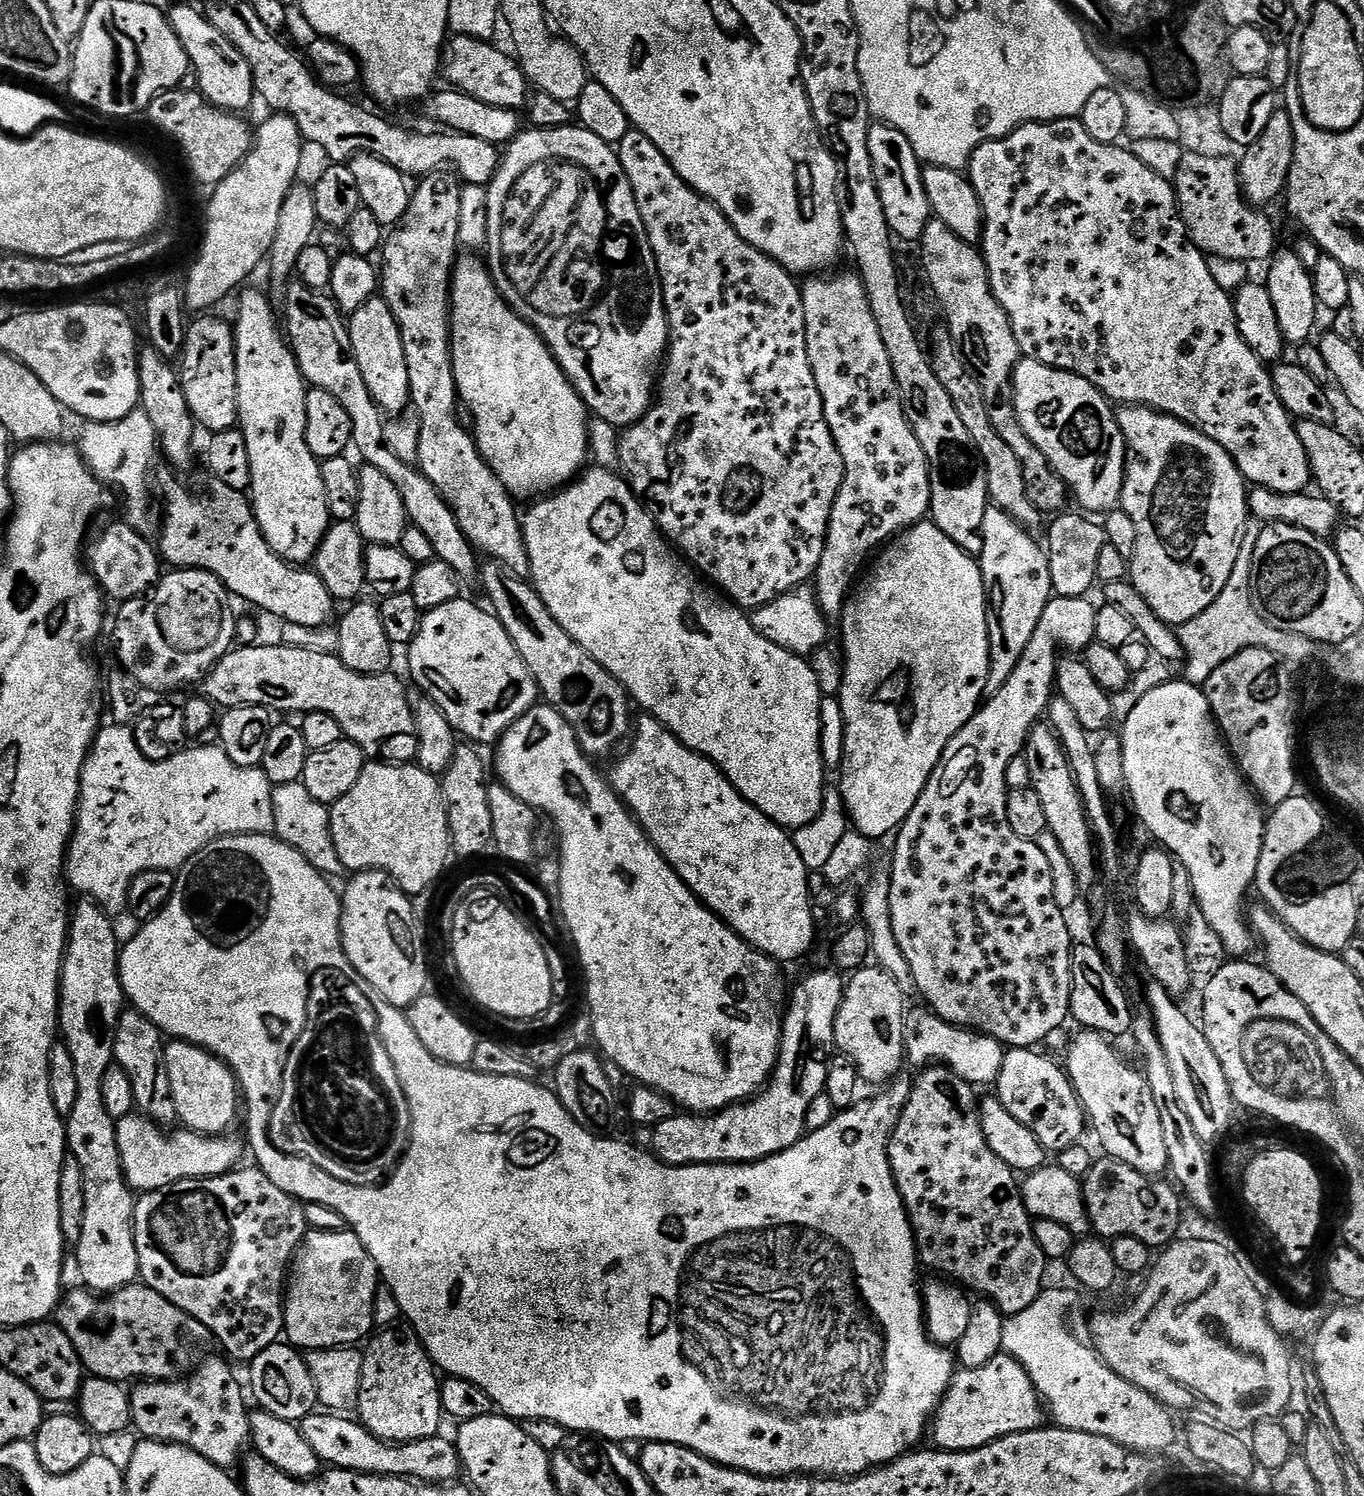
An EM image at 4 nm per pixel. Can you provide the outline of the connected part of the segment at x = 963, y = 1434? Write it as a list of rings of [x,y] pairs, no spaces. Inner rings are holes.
[[[999,1354],[992,1361],[977,1369],[957,1371],[953,1375],[948,1393],[944,1401],[936,1408],[935,1417],[930,1425],[930,1440],[937,1449],[946,1452],[969,1452],[975,1448],[986,1446],[990,1442],[1000,1440],[1003,1436],[1013,1436],[1016,1432],[1032,1432],[1041,1427],[1046,1420],[1046,1409],[1036,1393],[1034,1382],[1030,1382],[1030,1374],[1012,1356]]]

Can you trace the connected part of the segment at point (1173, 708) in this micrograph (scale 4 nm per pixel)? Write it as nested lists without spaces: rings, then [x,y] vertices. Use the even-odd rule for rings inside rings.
[[[1173,678],[1169,681],[1168,684],[1160,685],[1157,689],[1150,691],[1147,693],[1144,698],[1142,698],[1141,702],[1138,703],[1138,706],[1134,707],[1134,710],[1131,711],[1130,716],[1126,718],[1124,723],[1122,723],[1122,739],[1123,739],[1123,753],[1124,753],[1124,764],[1125,764],[1125,774],[1124,774],[1124,782],[1126,785],[1126,792],[1129,792],[1132,795],[1132,804],[1136,807],[1137,816],[1144,820],[1144,824],[1148,827],[1148,832],[1153,836],[1155,843],[1159,845],[1160,848],[1167,850],[1171,853],[1173,857],[1178,861],[1179,867],[1184,868],[1186,870],[1186,874],[1190,874],[1190,882],[1192,883],[1192,895],[1194,897],[1195,907],[1198,909],[1198,912],[1205,916],[1206,920],[1208,920],[1210,926],[1214,928],[1218,937],[1220,937],[1222,946],[1224,947],[1225,953],[1229,957],[1232,958],[1244,958],[1249,954],[1248,951],[1252,948],[1252,940],[1254,944],[1254,931],[1251,926],[1249,917],[1246,915],[1246,908],[1244,912],[1244,899],[1248,896],[1248,891],[1251,893],[1253,891],[1255,882],[1256,882],[1256,871],[1258,870],[1258,862],[1260,861],[1260,855],[1262,854],[1262,842],[1264,841],[1264,825],[1266,823],[1266,812],[1262,807],[1261,801],[1258,799],[1255,792],[1252,791],[1247,780],[1244,779],[1244,775],[1240,772],[1239,768],[1236,766],[1235,760],[1232,759],[1232,753],[1220,731],[1219,724],[1216,723],[1216,715],[1212,713],[1212,707],[1210,706],[1210,702],[1208,701],[1208,696],[1204,692],[1203,687],[1197,686],[1195,684],[1189,684],[1187,680],[1183,678]]]

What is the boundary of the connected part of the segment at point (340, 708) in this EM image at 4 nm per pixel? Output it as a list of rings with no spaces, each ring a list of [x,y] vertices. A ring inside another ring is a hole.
[[[283,642],[277,644],[264,644],[251,647],[233,647],[232,651],[225,654],[211,672],[208,673],[206,679],[202,684],[203,695],[207,696],[213,704],[219,706],[221,709],[227,710],[229,708],[241,708],[243,704],[257,704],[263,708],[271,708],[273,713],[280,714],[280,712],[297,712],[303,714],[305,712],[325,712],[334,718],[338,718],[338,722],[342,726],[345,737],[353,740],[364,752],[365,757],[371,758],[376,762],[391,762],[394,764],[406,764],[416,759],[416,751],[420,743],[418,742],[418,734],[416,733],[416,716],[412,712],[412,701],[410,699],[410,692],[404,689],[404,684],[398,677],[392,676],[391,671],[382,672],[378,676],[364,676],[361,672],[350,670],[350,666],[342,663],[339,655],[330,652],[315,652],[314,650],[306,650],[305,648],[294,648]]]

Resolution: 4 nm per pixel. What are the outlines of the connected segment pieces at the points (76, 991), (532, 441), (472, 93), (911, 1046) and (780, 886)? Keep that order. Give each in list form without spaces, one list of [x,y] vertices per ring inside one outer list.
[[[87,898],[79,901],[81,904],[71,909],[68,921],[68,947],[64,949],[64,965],[60,968],[60,1023],[58,1025],[59,1035],[63,1043],[67,1044],[70,1054],[74,1058],[74,1070],[78,1073],[78,1102],[74,1102],[74,1110],[66,1117],[66,1148],[67,1151],[82,1166],[82,1182],[86,1186],[86,1218],[82,1221],[82,1238],[74,1245],[76,1252],[76,1268],[80,1271],[83,1287],[97,1294],[111,1294],[121,1292],[128,1284],[137,1283],[140,1274],[140,1263],[138,1262],[138,1246],[136,1245],[136,1235],[134,1234],[134,1222],[136,1221],[137,1197],[132,1191],[132,1187],[126,1182],[124,1171],[122,1170],[122,1158],[118,1154],[118,1134],[116,1133],[116,1121],[110,1118],[110,1113],[102,1103],[102,1077],[106,1075],[106,1070],[114,1063],[114,1038],[116,1037],[116,1027],[120,1021],[121,1012],[126,1008],[126,997],[124,988],[120,984],[120,949],[121,941],[116,941],[116,932],[112,929],[113,917],[109,916],[95,900]]]
[[[472,256],[466,257],[465,260],[464,257],[457,259],[452,274],[450,285],[450,331],[452,334],[452,365],[454,366],[456,394],[459,403],[463,407],[465,404],[468,407],[469,414],[472,415],[470,428],[476,437],[476,445],[482,454],[482,458],[492,467],[492,473],[508,487],[508,491],[512,493],[513,497],[528,496],[531,492],[540,492],[536,494],[551,494],[563,489],[569,482],[577,479],[585,467],[585,465],[583,466],[584,459],[589,459],[588,425],[590,423],[590,413],[584,405],[584,400],[569,382],[568,375],[560,369],[560,363],[554,358],[554,354],[548,348],[548,344],[540,337],[540,333],[528,321],[523,320],[515,307],[512,309],[508,305],[511,303],[502,295],[491,271],[481,261],[480,264]]]
[[[453,35],[442,49],[443,79],[445,76],[453,89],[492,107],[523,109],[530,100],[530,81],[519,63],[511,55],[504,56],[503,50],[494,45],[487,40]]]
[[[919,1007],[913,1012],[911,1009],[904,1017],[904,1050],[907,1063],[912,1063],[916,1070],[932,1065],[949,1068],[973,1086],[995,1085],[1002,1070],[1005,1045],[999,1044],[992,1036],[985,1036],[983,1032],[948,1024],[927,1007]]]
[[[641,715],[634,728],[634,735],[631,737],[632,745],[628,748],[628,753],[617,762],[612,768],[612,776],[610,775],[610,783],[612,789],[615,790],[624,801],[625,808],[635,816],[640,827],[644,829],[648,835],[652,845],[655,846],[664,855],[664,861],[671,866],[680,880],[686,885],[691,892],[696,895],[702,904],[708,907],[711,912],[716,913],[725,924],[731,926],[741,938],[757,952],[763,952],[766,956],[771,956],[777,962],[785,962],[784,960],[796,960],[799,956],[804,956],[812,948],[812,939],[816,936],[816,920],[812,917],[813,897],[808,891],[808,875],[810,871],[803,864],[802,856],[795,846],[793,837],[789,835],[785,829],[773,822],[769,816],[762,814],[752,805],[740,791],[728,781],[728,777],[720,771],[717,764],[713,764],[706,756],[700,755],[694,748],[687,748],[684,743],[665,728],[664,725],[650,715]]]

